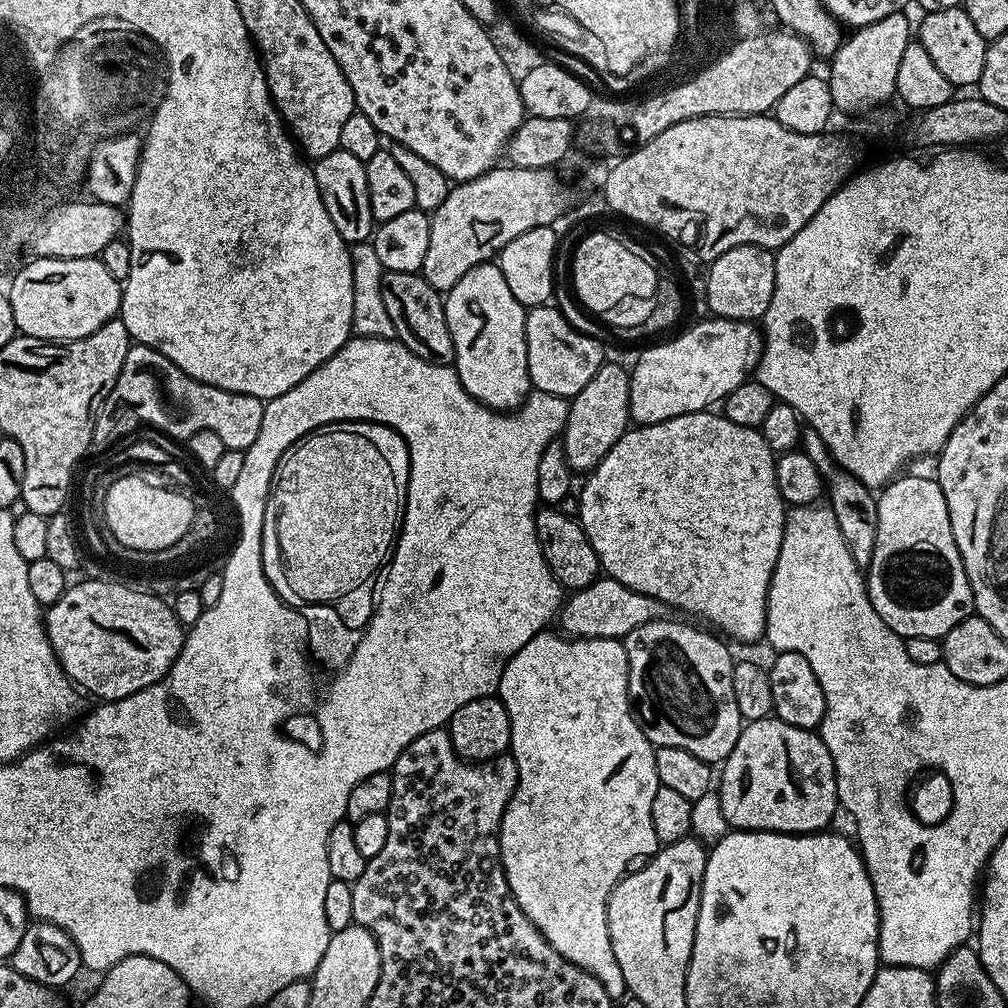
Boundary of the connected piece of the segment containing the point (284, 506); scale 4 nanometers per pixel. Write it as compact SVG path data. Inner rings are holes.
M352 424L352 428L340 428L340 432L328 432L328 436L316 436L316 440L308 440L308 444L300 444L296 452L288 452L284 456L284 464L280 464L280 476L276 476L276 492L272 492L272 504L268 504L268 524L265 530L265 564L273 584L285 593L288 600L312 600L322 598L322 592L338 592L342 588L344 578L358 578L358 586L350 588L354 596L348 600L346 610L356 610L356 600L368 600L368 590L372 584L372 572L380 566L387 555L388 544L391 543L392 528L396 528L396 516L400 516L400 496L404 496L404 448L400 448L400 440L392 436L392 432L384 432L384 428L364 428L364 424Z

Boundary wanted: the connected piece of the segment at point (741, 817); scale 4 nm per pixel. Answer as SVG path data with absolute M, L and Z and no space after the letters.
M775 718L753 720L741 727L734 750L730 750L719 769L718 791L726 822L742 832L791 832L793 836L823 832L831 825L828 823L832 815L838 812L836 775L830 750L826 750L815 731L790 726Z

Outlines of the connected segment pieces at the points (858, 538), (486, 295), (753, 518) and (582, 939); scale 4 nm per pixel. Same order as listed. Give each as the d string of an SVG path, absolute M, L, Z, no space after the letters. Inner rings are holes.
M805 427L802 432L802 451L814 466L818 466L820 475L826 485L826 504L832 509L834 519L838 522L838 530L842 530L842 539L854 558L854 562L861 570L867 570L874 558L874 542L878 538L878 496L873 489L858 478L845 472L835 460L832 459L826 442L822 442L822 434L818 430Z
M489 262L487 264L479 264L470 270L466 270L466 274L462 274L462 278L458 278L458 282L454 282L452 289L444 296L444 309L446 310L446 322L450 326L450 338L454 342L456 376L462 382L464 392L470 394L478 403L486 405L487 408L495 408L497 413L500 414L508 414L513 410L519 409L520 405L524 403L525 398L533 391L530 370L526 362L526 322L524 321L526 309L523 304L518 302L518 298L514 298L510 286L506 283L506 278L502 278L502 270L499 263Z
M716 410L691 412L682 414L678 418L670 418L666 422L632 426L613 446L610 454L602 458L596 469L587 473L585 480L588 481L585 482L584 489L579 489L578 492L580 498L578 519L598 554L601 569L611 579L627 584L630 590L638 590L650 598L658 598L658 602L667 604L669 609L678 608L682 612L689 612L692 616L701 616L702 619L709 620L713 624L711 627L721 628L716 630L725 637L733 636L734 639L748 644L751 640L761 639L764 636L768 587L770 578L774 574L774 566L778 562L778 550L782 550L786 505L778 490L774 453L766 446L759 430L738 426Z
M572 668L572 680L564 680L568 688L556 688L556 696L552 700L524 700L524 696L516 696L516 708L512 704L506 706L506 714L510 718L510 755L516 759L518 766L518 782L510 802L506 806L506 814L502 814L502 826L500 827L500 857L506 874L506 882L512 888L512 897L518 902L518 906L534 922L536 929L542 933L574 966L586 970L606 990L606 994L613 1001L619 1001L620 995L625 995L622 970L618 970L618 962L614 958L614 950L610 946L610 934L608 933L608 895L615 888L616 883L624 879L626 873L637 862L645 858L651 858L660 851L662 845L660 839L654 834L654 822L650 822L650 805L654 803L654 794L660 788L658 770L654 770L654 754L656 748L648 741L646 734L638 726L632 706L628 698L628 684L612 684L612 676L580 676L580 672L588 672L588 668ZM516 712L532 712L528 720L532 720L532 728L520 728L516 720Z

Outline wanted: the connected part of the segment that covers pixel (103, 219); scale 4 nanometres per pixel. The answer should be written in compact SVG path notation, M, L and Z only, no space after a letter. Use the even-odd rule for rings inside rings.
M83 198L77 204L64 204L61 208L52 208L43 217L42 223L30 240L30 251L33 257L39 258L96 258L107 244L114 242L125 231L126 216L115 204L100 204L91 198Z

